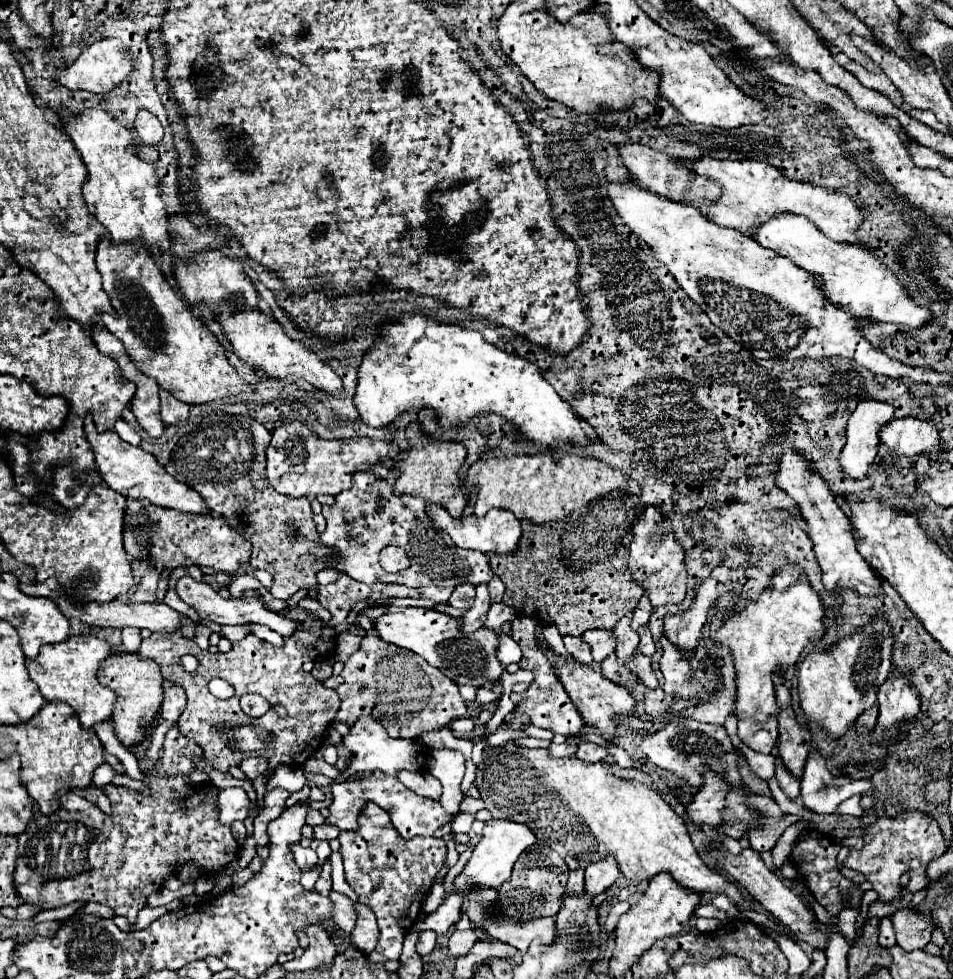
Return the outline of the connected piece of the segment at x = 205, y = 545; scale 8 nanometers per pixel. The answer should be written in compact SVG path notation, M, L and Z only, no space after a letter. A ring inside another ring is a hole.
M129 500L125 510L125 550L135 560L149 560L159 570L197 564L204 574L233 574L241 564L249 562L249 540L241 538L229 526L229 520L213 514L185 514L169 508L159 508L149 500Z

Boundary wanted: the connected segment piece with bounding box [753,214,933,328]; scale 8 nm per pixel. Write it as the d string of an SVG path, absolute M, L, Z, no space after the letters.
M779 214L765 222L753 238L763 248L769 248L779 256L789 258L799 268L821 278L825 296L835 304L843 304L853 316L889 324L903 324L909 328L921 328L933 320L931 310L911 300L907 288L899 282L899 278L887 266L883 266L869 250L855 244L829 240L805 216Z

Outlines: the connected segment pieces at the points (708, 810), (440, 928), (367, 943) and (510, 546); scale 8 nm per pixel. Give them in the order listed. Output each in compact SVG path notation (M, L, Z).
M705 770L705 782L701 792L693 798L693 802L687 806L689 820L701 828L701 824L707 826L719 826L721 810L725 808L725 796L729 794L729 782L725 782L719 774L713 774L711 770Z
M451 892L451 896L433 912L427 916L427 920L417 922L417 930L435 930L437 934L447 934L461 918L461 902L465 894L463 892Z
M357 902L355 908L357 908L359 918L357 918L357 926L351 932L349 940L363 954L369 954L369 952L375 950L375 944L379 940L379 928L377 928L377 922L375 922L375 914L369 910L369 906L365 906L361 902Z
M427 504L427 514L433 518L435 524L439 524L459 548L471 548L471 550L483 550L483 552L495 552L495 554L509 554L517 548L519 538L521 538L521 522L509 514L507 510L493 508L487 512L487 516L477 518L477 516L461 516L461 518L451 518L445 506L441 504Z

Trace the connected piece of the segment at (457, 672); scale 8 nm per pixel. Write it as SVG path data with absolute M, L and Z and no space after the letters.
M397 608L389 614L383 614L375 622L377 634L391 644L407 648L419 656L423 656L431 666L439 668L447 678L455 684L483 688L487 684L497 684L501 680L503 668L497 660L499 648L499 634L489 628L481 628L473 634L461 632L461 620L447 616L437 610L429 608Z

